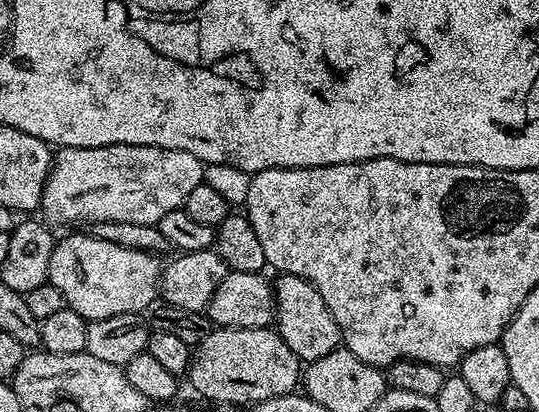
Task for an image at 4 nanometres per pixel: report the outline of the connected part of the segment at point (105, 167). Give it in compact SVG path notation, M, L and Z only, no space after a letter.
M119 143L107 147L63 147L53 156L40 211L51 224L129 221L131 225L157 225L160 217L179 210L185 204L188 193L204 182L203 166L196 157L192 157L192 153L184 153L180 149Z

